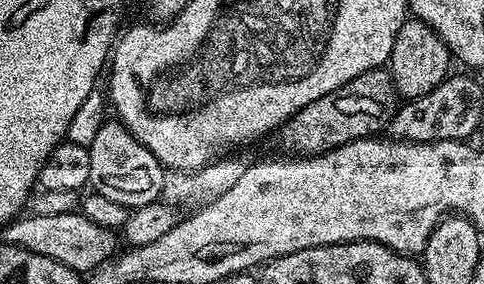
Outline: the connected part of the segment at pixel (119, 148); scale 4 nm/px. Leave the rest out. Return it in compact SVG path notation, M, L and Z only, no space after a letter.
M110 121L103 123L95 140L89 145L91 156L91 176L89 186L96 193L112 198L115 204L125 205L129 211L138 210L141 206L151 204L162 197L161 185L163 167L158 158L120 121L114 126Z

